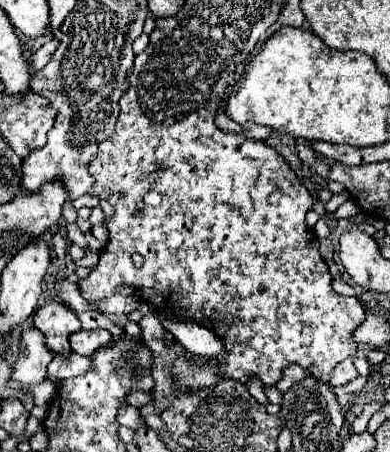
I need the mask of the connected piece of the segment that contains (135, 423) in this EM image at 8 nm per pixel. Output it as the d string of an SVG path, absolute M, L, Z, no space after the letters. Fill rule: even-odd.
M124 405L124 409L118 409L116 419L118 419L120 425L130 427L130 429L138 429L138 427L144 425L144 423L140 421L140 413L138 413L138 409L132 407L132 405Z

